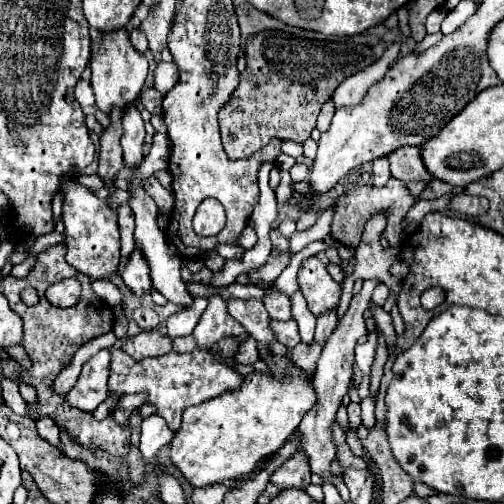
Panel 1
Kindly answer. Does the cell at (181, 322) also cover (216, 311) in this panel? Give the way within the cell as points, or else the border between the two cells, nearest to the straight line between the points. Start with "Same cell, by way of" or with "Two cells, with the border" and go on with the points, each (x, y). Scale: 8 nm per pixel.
Two cells, with the border (192, 334), (200, 317), (202, 317), (206, 307), (208, 307), (209, 300)

